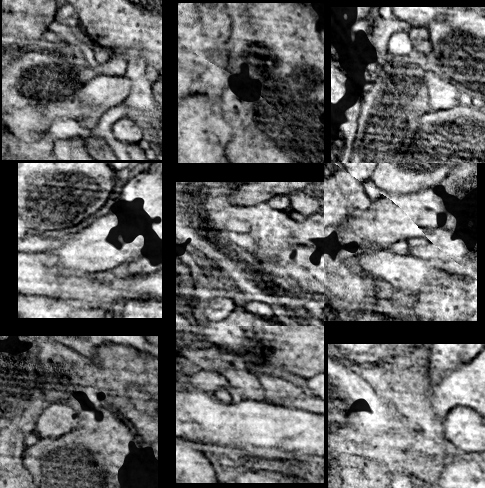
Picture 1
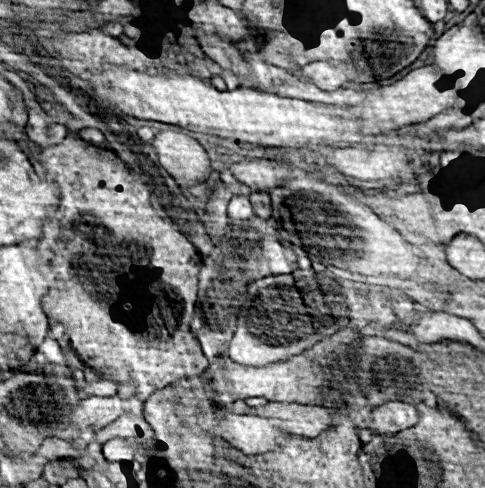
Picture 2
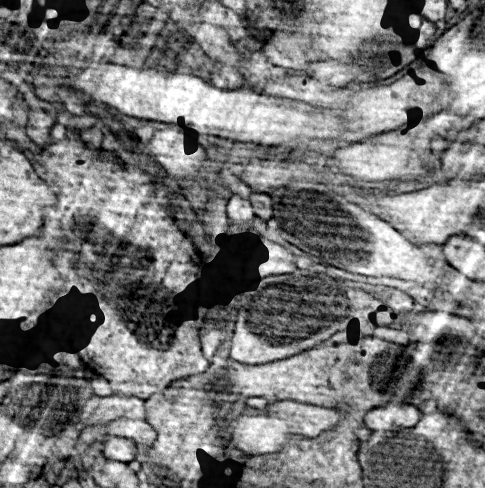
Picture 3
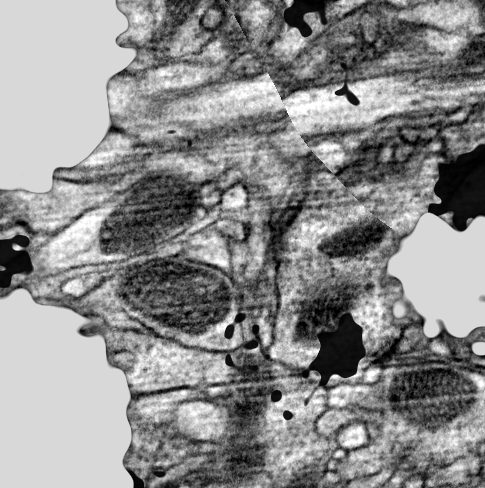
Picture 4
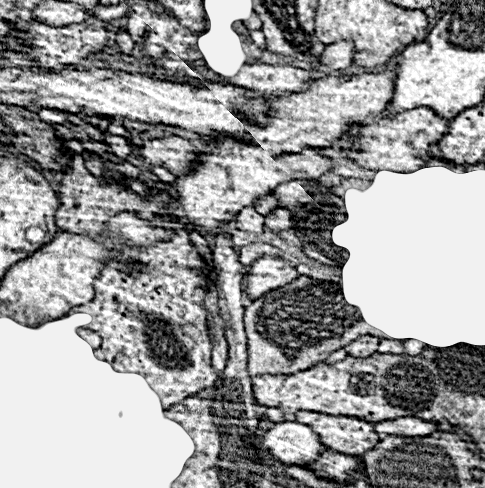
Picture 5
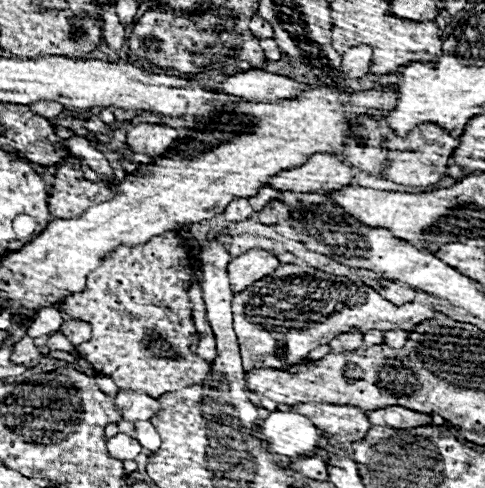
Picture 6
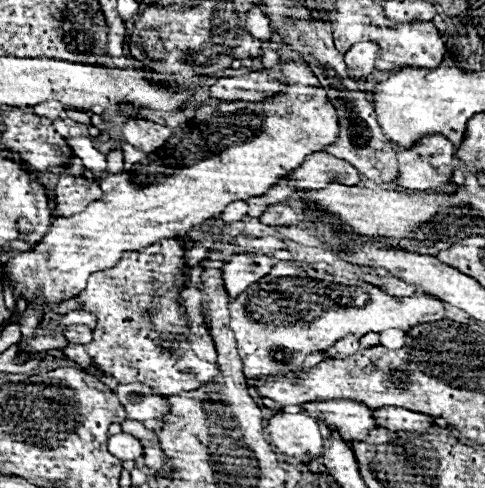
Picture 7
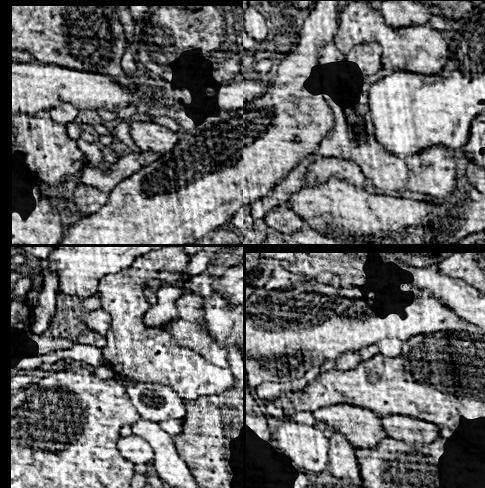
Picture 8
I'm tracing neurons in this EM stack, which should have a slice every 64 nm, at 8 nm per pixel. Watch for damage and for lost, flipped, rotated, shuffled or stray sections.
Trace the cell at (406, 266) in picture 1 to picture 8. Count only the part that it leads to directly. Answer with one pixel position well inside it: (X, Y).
(306, 446)

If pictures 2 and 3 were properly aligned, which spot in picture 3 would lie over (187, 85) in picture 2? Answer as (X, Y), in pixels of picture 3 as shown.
(187, 85)

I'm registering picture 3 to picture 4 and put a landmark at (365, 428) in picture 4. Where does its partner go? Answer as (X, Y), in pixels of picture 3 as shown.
(108, 440)

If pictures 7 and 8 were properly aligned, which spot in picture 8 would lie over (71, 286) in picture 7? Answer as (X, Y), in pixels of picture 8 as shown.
(82, 289)

